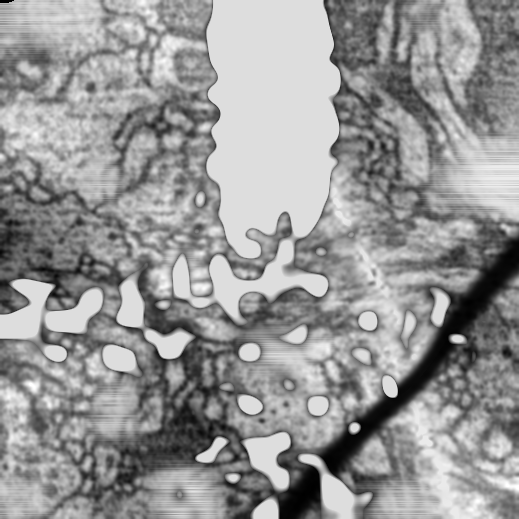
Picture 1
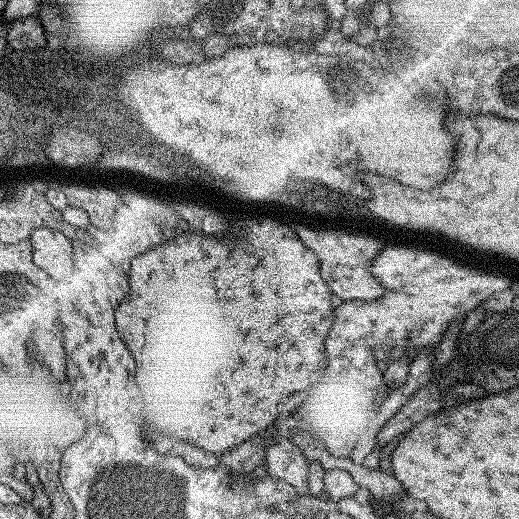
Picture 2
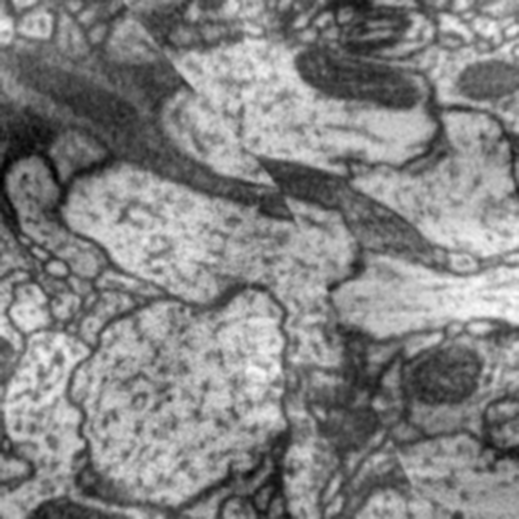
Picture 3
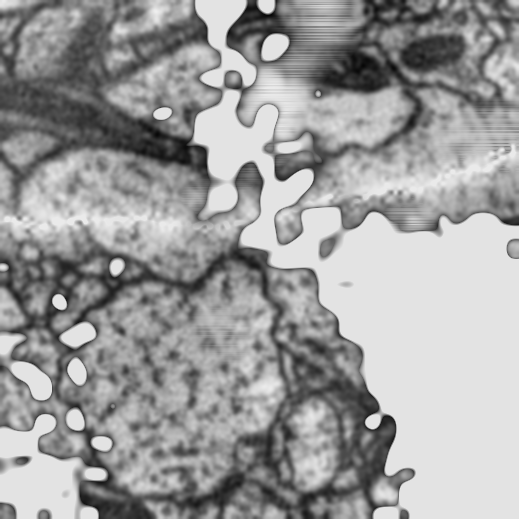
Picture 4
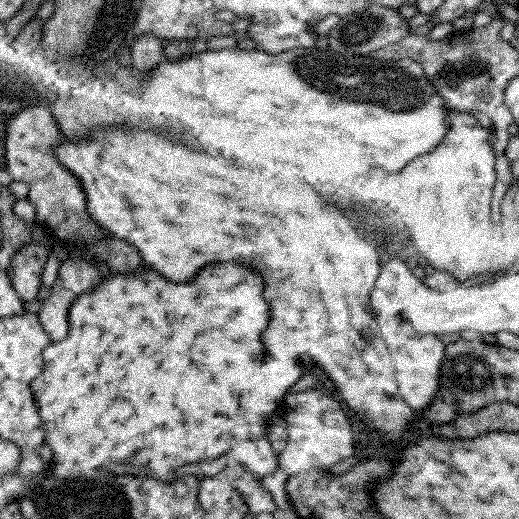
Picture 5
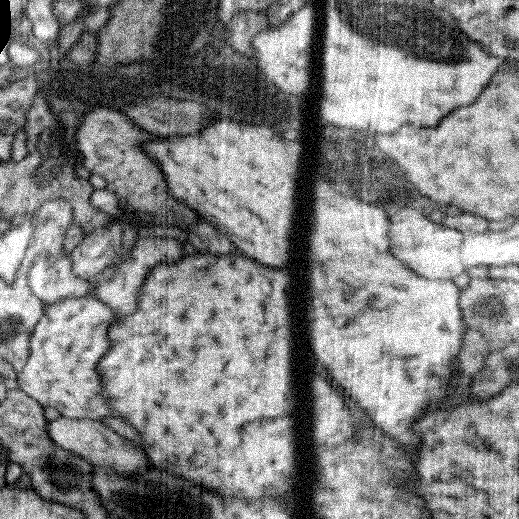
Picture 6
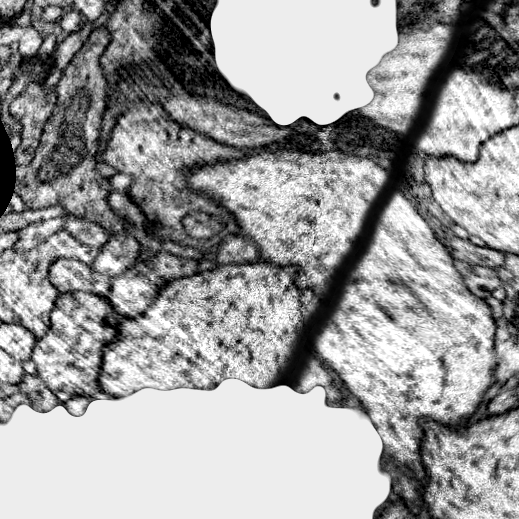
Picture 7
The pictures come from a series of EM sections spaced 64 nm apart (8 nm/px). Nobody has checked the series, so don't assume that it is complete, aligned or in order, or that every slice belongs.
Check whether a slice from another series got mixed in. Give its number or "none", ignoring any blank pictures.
1

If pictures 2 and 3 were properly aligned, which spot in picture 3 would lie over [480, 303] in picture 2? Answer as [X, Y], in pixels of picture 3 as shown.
[415, 336]

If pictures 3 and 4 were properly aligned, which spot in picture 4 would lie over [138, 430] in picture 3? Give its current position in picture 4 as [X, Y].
[139, 418]

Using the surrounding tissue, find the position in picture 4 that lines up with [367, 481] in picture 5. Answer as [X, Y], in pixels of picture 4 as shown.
[371, 484]

